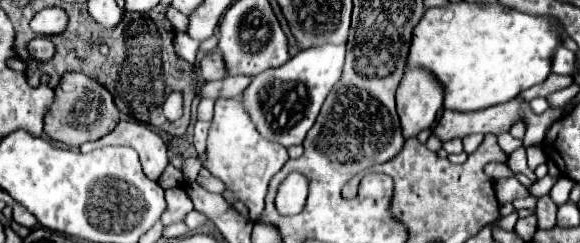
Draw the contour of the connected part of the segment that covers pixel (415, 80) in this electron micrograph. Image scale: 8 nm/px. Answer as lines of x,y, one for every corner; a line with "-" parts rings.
423,68
407,70
397,88
397,114
403,138
413,138
421,130
431,128
441,106
441,84
437,84

